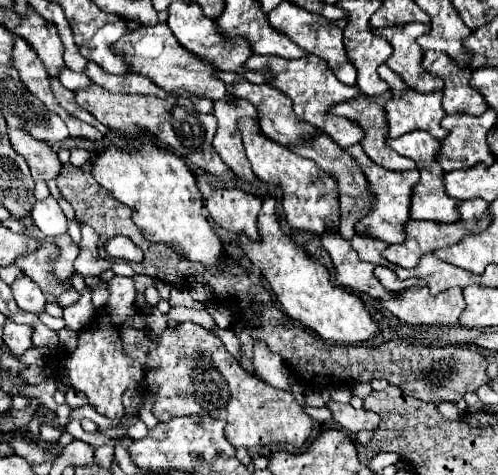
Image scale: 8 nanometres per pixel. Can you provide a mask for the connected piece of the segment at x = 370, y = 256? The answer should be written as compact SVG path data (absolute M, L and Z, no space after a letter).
M353 236L351 240L353 250L359 254L361 260L377 264L377 266L391 266L389 262L385 262L385 258L381 258L381 252L387 248L385 242L381 240L373 240L373 238L361 238L361 236Z

